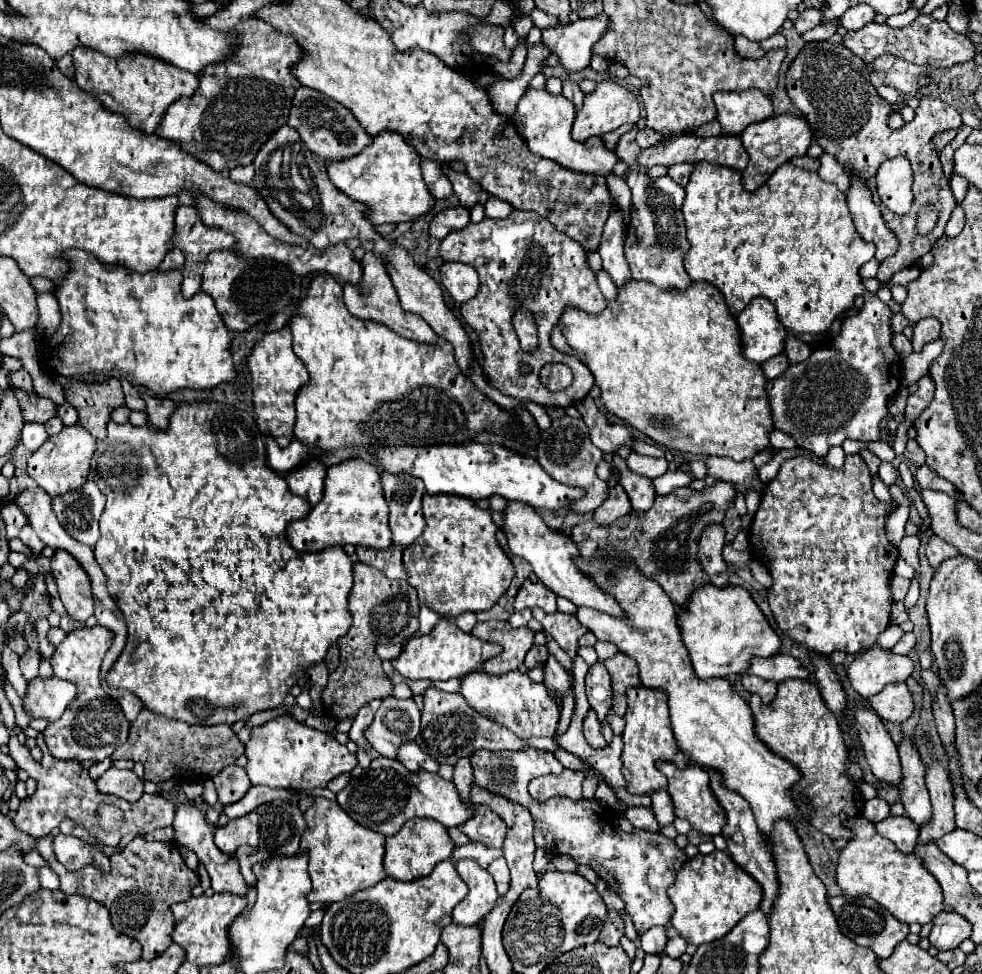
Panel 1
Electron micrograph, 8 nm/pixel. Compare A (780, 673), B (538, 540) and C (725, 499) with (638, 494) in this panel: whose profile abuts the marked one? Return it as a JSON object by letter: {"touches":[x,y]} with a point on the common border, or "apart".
{"A":"apart","B":"apart","C":{"touches":[645,510]}}

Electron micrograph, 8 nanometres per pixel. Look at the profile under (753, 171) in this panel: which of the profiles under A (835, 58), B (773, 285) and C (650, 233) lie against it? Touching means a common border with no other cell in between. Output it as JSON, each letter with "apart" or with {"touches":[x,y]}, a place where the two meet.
{"A":{"touches":[808,124]},"B":{"touches":[761,184]},"C":"apart"}

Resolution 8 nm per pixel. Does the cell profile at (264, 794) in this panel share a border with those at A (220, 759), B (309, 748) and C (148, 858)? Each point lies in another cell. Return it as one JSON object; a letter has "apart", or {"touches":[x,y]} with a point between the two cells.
{"A":"apart","B":{"touches":[274,787]},"C":"apart"}

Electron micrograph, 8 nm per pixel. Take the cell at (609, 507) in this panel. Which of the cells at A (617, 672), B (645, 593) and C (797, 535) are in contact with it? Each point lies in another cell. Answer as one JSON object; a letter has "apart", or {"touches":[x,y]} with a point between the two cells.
{"A":"apart","B":"apart","C":"apart"}

